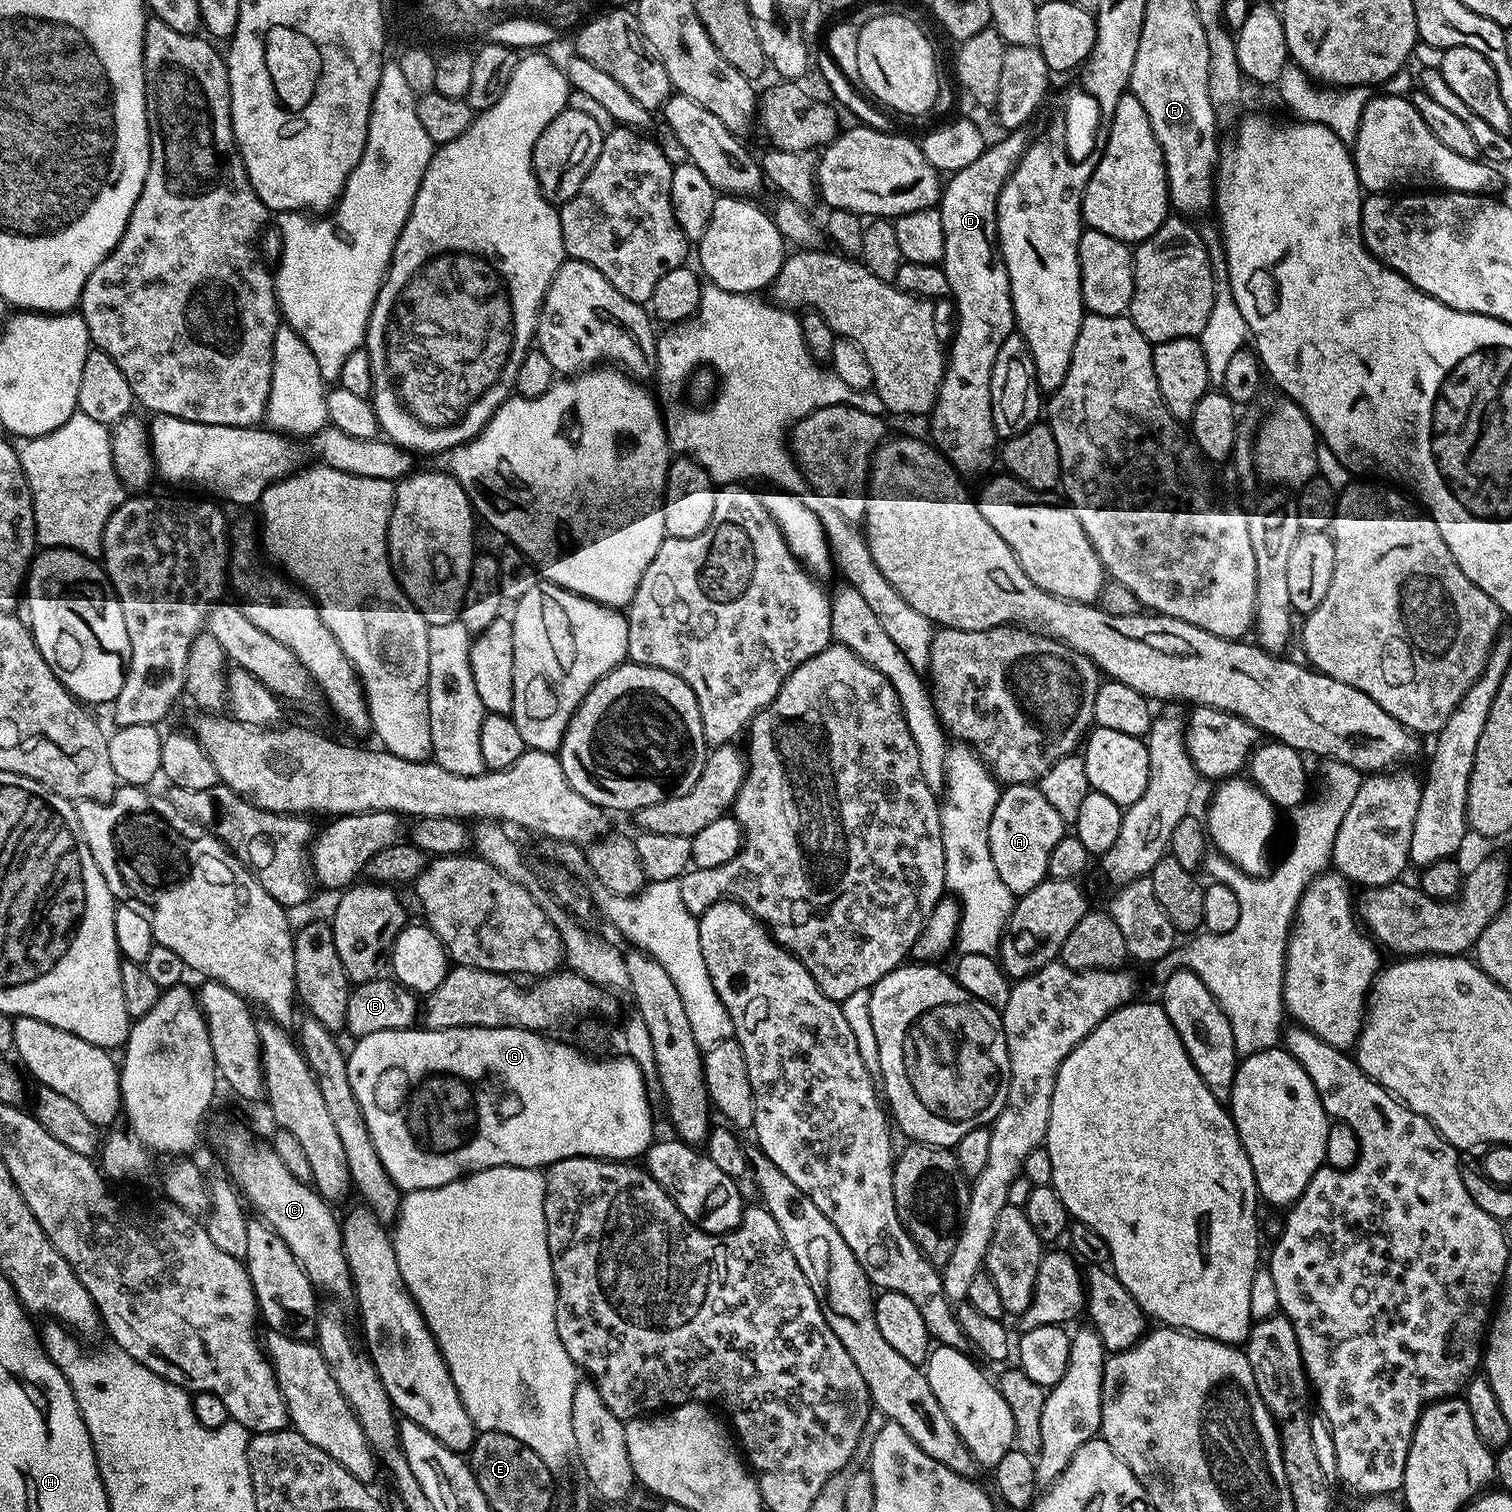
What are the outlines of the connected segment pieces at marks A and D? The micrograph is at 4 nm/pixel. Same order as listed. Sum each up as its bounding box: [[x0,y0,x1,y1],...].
[[990,783,1066,897],[930,130,1030,474]]

